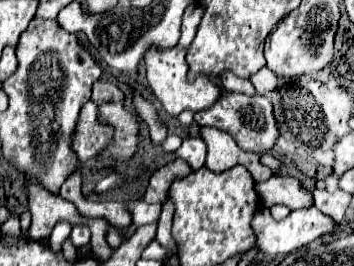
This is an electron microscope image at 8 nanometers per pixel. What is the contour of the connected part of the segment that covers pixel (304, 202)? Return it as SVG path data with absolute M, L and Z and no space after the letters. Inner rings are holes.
M274 174L266 182L256 182L256 192L262 204L284 204L290 210L312 206L312 196L296 178Z

